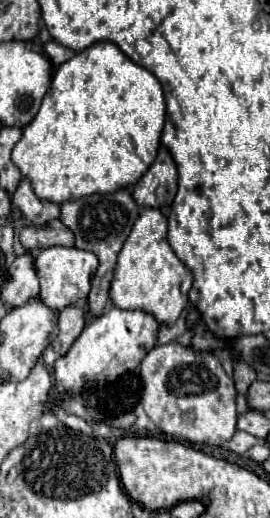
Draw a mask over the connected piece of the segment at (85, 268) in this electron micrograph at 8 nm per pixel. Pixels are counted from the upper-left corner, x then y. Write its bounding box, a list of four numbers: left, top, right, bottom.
[34,247,98,311]

